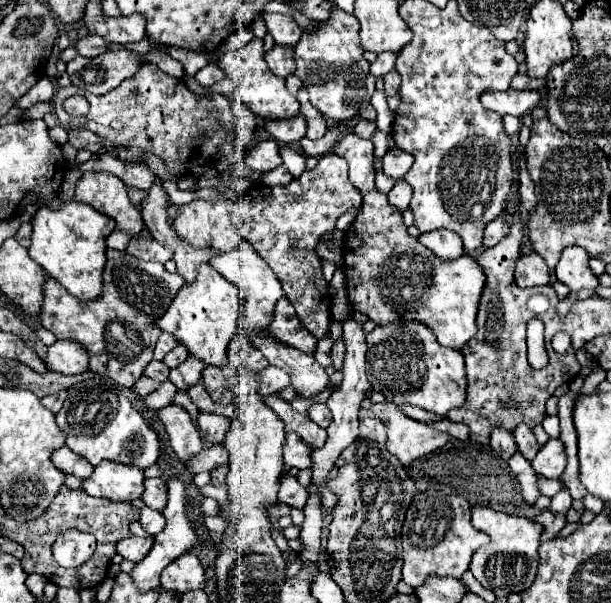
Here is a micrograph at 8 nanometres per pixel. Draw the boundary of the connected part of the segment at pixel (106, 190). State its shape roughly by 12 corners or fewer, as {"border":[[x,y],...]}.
{"border":[[83,173],[75,197],[115,219],[107,247],[143,229],[139,207],[111,173]]}

